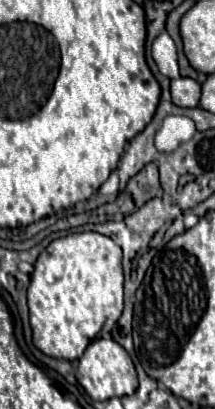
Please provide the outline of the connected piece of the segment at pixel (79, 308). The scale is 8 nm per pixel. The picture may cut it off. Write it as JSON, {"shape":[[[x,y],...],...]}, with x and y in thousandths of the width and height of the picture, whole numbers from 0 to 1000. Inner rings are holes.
{"shape":[[[400,565],[400,570],[344,570],[242,589],[186,619],[158,648],[158,667],[140,672],[126,707],[135,787],[149,795],[158,844],[177,844],[177,853],[223,873],[307,878],[307,883],[372,878],[400,848],[447,829],[447,819],[465,809],[507,809],[512,817],[567,770],[567,756],[577,756],[567,697],[577,697],[567,609],[512,579]]]}

